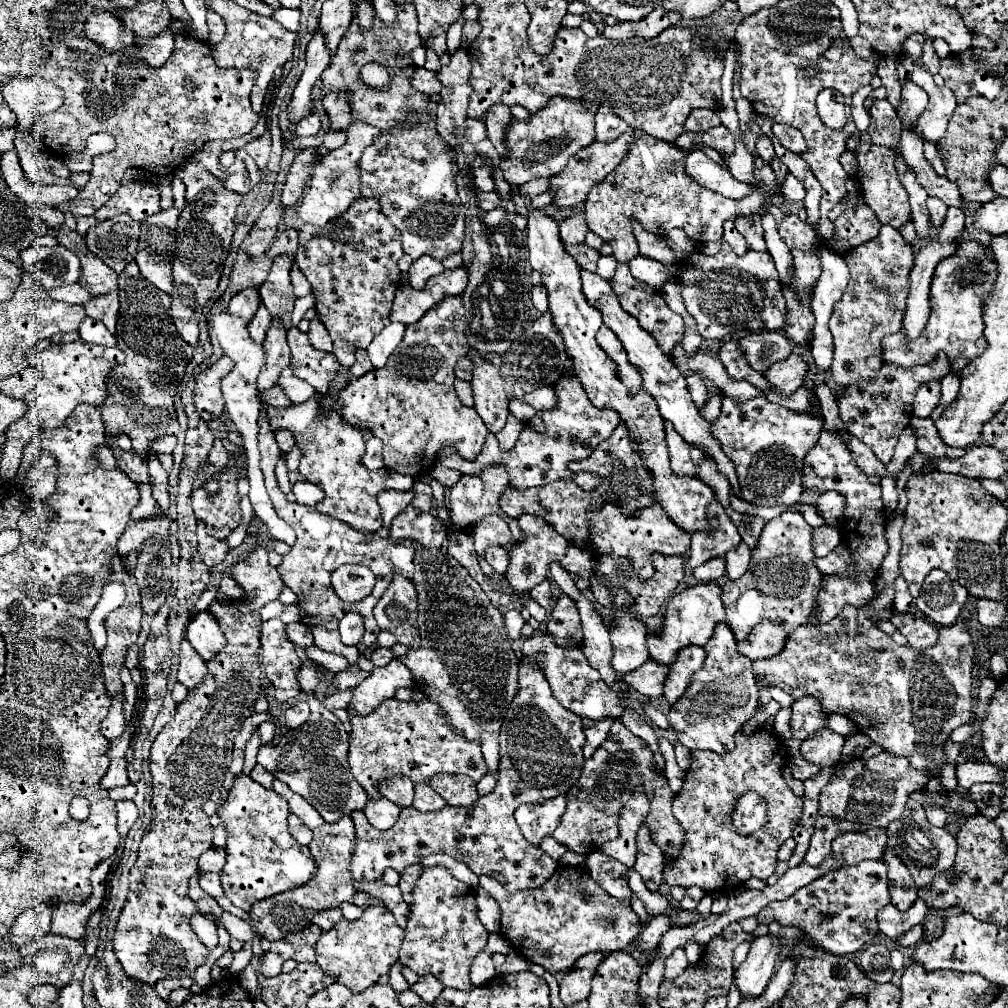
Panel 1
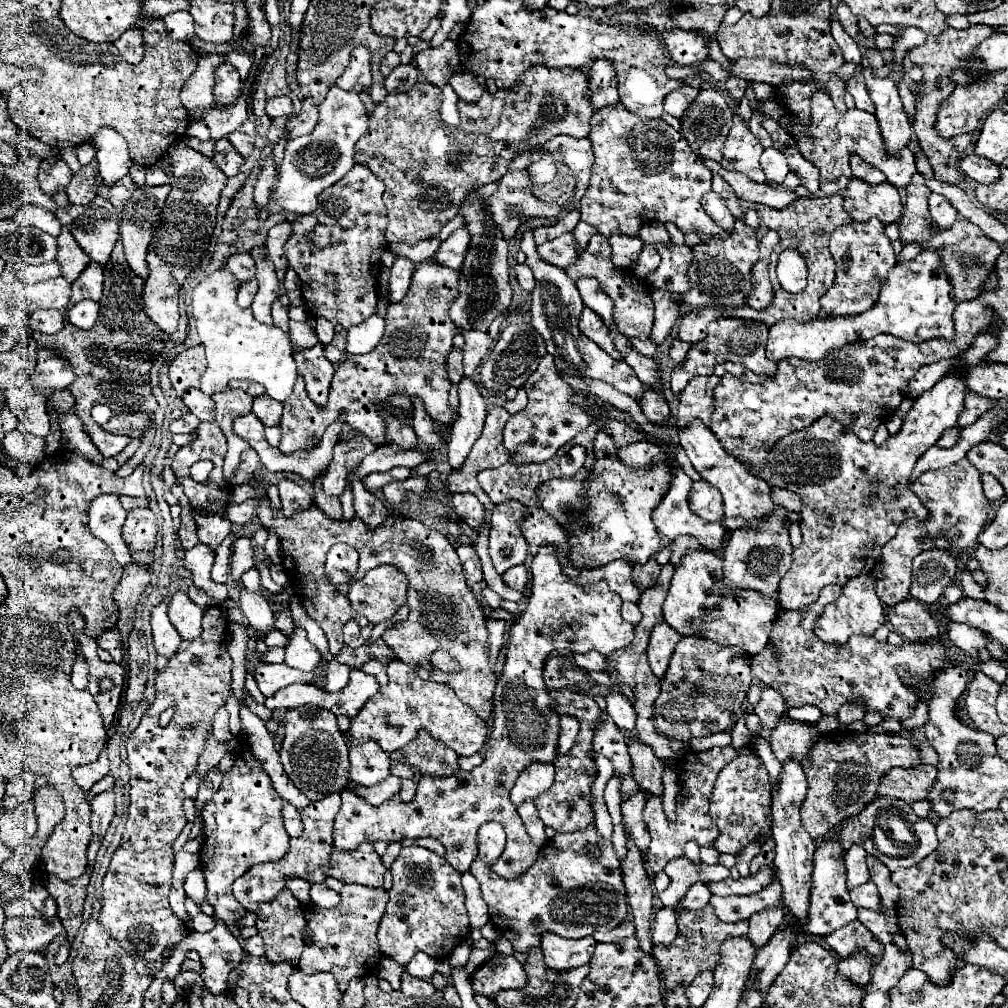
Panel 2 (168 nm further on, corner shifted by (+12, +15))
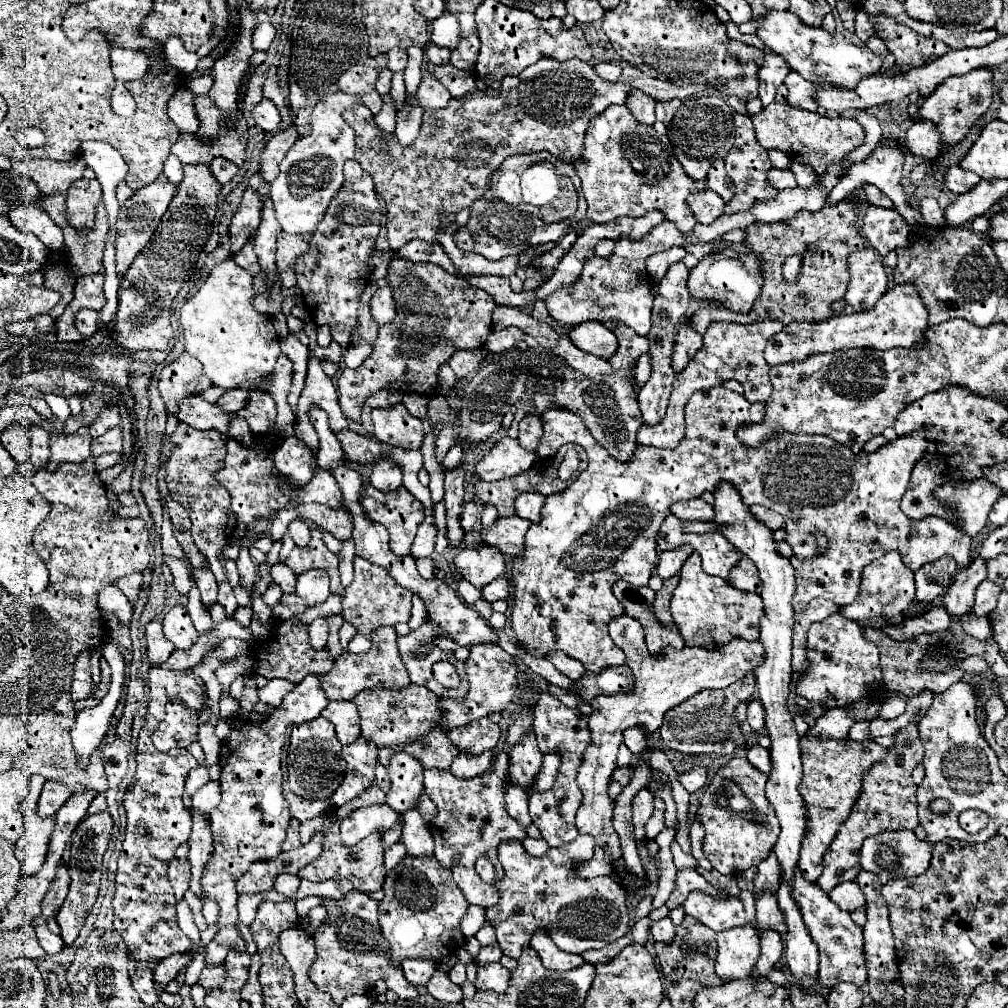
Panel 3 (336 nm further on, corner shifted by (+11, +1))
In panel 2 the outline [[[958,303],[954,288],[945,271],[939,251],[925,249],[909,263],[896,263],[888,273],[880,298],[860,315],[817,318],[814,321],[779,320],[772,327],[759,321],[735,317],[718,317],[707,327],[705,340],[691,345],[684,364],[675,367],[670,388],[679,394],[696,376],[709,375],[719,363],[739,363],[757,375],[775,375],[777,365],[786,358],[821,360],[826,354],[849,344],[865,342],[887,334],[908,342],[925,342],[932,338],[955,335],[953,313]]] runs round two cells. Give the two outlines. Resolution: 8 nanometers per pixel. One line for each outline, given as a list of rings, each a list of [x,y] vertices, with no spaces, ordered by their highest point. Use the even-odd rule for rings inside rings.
[[[925,249],[912,262],[896,263],[888,273],[880,298],[867,312],[855,316],[820,317],[814,321],[784,319],[773,324],[769,327],[765,356],[777,365],[786,358],[816,361],[832,351],[856,342],[865,342],[879,334],[914,343],[932,338],[951,338],[955,335],[953,313],[956,306],[954,288],[939,251]]]
[[[718,317],[707,327],[705,340],[691,345],[684,364],[675,367],[671,374],[670,388],[679,394],[696,376],[709,375],[719,363],[739,363],[757,375],[775,375],[777,364],[765,356],[769,326],[759,321],[747,321],[735,317]]]

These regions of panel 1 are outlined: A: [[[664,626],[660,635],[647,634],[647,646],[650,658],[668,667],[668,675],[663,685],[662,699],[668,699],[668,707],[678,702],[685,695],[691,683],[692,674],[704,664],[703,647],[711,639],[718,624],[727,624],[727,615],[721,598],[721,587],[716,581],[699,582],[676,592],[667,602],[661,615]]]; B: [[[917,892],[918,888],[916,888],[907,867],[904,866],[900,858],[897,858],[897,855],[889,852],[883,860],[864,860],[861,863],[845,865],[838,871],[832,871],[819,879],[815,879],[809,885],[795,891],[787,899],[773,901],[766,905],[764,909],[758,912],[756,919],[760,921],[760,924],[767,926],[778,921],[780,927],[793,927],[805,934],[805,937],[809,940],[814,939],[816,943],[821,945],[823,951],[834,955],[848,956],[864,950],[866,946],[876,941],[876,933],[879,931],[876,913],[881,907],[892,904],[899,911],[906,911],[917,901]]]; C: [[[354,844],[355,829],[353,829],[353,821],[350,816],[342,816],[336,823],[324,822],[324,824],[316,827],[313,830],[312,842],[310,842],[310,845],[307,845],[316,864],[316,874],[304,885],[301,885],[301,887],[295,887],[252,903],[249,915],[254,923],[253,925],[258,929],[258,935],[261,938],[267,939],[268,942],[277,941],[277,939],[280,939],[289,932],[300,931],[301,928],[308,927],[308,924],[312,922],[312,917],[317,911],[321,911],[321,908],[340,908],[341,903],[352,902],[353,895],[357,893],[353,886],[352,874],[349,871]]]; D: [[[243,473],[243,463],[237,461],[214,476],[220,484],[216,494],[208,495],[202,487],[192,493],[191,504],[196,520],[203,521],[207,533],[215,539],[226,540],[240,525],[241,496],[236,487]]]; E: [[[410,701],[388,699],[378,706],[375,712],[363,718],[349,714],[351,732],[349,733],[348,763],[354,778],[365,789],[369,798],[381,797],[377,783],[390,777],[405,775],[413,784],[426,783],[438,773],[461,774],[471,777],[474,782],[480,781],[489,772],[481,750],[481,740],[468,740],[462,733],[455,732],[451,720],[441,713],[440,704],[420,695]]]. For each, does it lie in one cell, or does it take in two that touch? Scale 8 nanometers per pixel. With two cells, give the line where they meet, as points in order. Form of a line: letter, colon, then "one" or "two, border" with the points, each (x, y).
A: two, border (702, 648), (694, 644), (683, 646), (667, 666)
B: two, border (883, 860), (887, 882), (891, 903)
C: one
D: one
E: one

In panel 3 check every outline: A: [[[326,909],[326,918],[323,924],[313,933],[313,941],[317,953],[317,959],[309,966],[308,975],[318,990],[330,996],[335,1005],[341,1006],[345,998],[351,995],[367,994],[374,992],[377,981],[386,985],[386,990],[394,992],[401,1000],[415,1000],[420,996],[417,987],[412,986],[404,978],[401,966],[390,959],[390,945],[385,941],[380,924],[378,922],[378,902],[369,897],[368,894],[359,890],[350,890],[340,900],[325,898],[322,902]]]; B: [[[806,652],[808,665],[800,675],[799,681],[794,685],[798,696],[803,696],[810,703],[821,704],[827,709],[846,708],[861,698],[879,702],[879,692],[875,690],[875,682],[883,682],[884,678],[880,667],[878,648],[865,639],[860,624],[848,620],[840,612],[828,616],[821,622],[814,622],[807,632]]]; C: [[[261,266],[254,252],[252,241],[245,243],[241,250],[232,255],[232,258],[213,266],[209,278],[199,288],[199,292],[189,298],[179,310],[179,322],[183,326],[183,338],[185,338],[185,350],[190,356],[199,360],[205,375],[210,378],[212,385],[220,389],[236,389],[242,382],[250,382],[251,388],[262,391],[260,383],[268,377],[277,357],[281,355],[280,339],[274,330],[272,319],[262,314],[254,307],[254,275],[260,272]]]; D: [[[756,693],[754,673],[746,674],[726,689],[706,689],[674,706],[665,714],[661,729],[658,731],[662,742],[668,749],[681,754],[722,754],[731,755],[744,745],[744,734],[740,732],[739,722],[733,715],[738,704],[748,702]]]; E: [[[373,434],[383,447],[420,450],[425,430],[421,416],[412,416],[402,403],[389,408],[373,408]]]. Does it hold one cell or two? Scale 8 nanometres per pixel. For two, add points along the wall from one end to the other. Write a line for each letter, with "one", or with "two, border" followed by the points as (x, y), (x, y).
A: one
B: one
C: two, border (232, 257), (239, 265), (253, 275)
D: one
E: one

